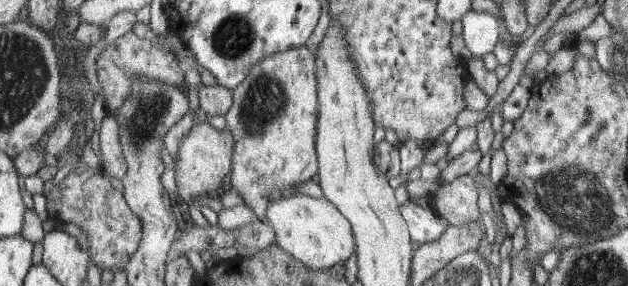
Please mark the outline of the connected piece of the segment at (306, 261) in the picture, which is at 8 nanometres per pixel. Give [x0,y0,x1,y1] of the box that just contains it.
[266,191,357,270]

